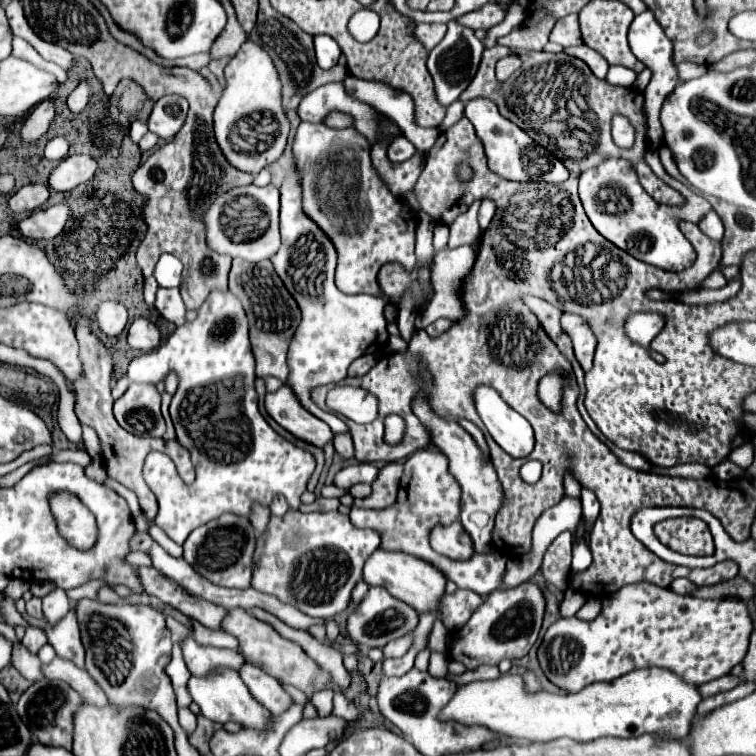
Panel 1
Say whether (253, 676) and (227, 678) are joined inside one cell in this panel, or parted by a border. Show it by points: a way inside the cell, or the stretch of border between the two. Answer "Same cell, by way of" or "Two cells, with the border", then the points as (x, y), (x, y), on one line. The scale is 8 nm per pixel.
Two cells, with the border (238, 670), (251, 695), (269, 713), (272, 713), (272, 716)

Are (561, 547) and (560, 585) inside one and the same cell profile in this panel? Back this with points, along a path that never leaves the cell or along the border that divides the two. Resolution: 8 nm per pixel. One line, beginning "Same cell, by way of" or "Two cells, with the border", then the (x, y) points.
Same cell, by way of (563, 566)

